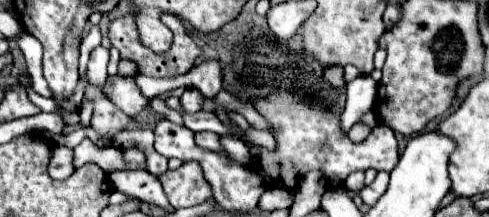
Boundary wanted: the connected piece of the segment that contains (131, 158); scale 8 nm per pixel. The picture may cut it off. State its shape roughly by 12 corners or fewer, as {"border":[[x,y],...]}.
{"border":[[124,150],[124,158],[132,170],[146,168],[140,150]]}

